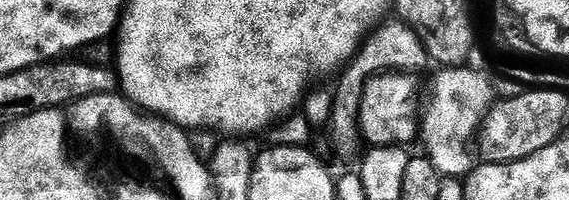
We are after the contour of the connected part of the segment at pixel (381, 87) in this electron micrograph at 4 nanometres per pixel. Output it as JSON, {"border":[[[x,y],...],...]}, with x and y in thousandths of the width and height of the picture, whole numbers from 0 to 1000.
{"border":[[[673,355],[652,385],[640,435],[627,600],[636,690],[647,730],[698,725],[721,730],[721,705],[738,680],[740,545],[736,500],[743,485],[743,425],[722,355]]]}

